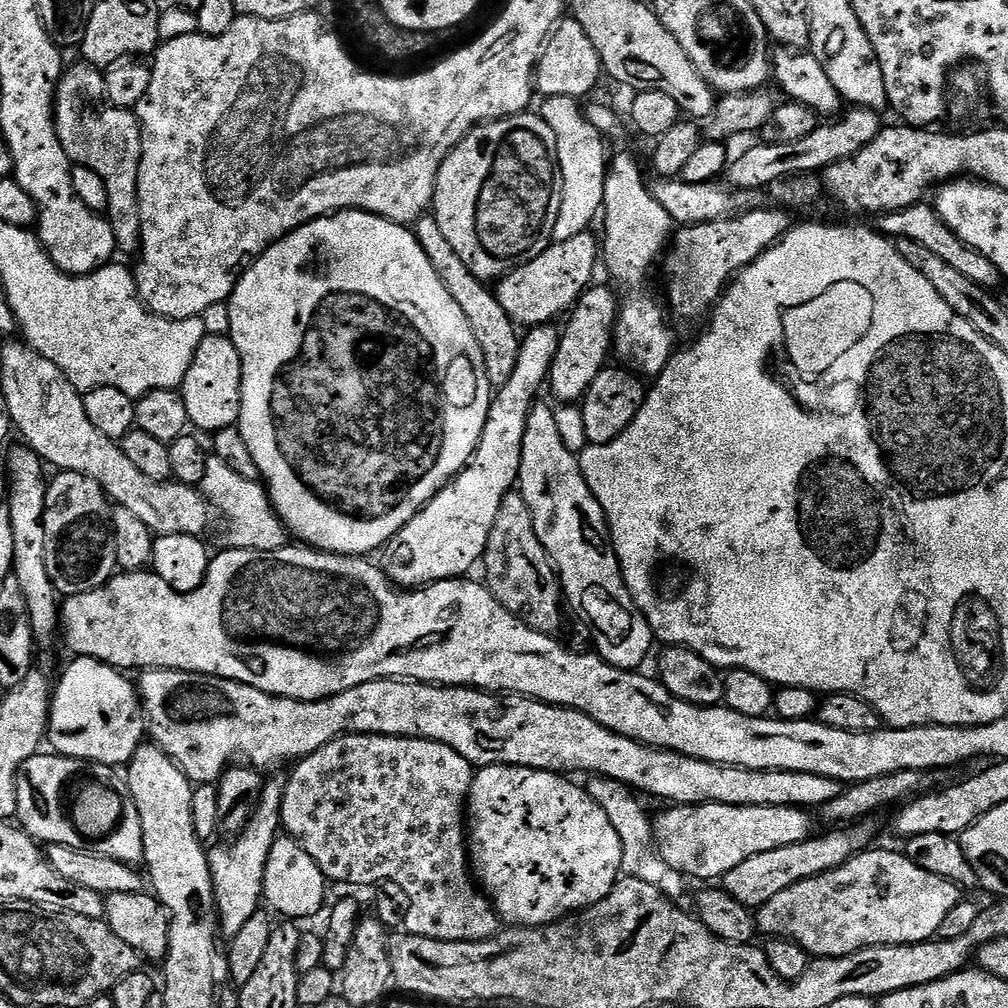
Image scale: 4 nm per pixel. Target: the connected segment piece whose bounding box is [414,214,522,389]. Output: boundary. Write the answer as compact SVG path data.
M431 214L421 216L414 225L414 231L418 246L422 246L422 254L430 258L434 274L438 274L442 286L446 286L446 294L450 294L450 298L454 298L454 302L462 306L462 314L466 314L466 322L470 322L470 330L478 342L478 350L482 350L489 385L493 389L506 386L506 382L510 382L510 374L514 374L514 365L518 362L518 350L522 339L521 333L516 333L519 332L518 325L502 310L489 285L477 278L466 266L466 262L462 262L462 258L454 254L454 246L446 242L435 216Z

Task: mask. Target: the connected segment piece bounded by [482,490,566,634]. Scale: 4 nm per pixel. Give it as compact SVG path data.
M518 490L505 494L502 506L498 506L498 518L494 518L494 530L490 530L490 542L484 551L483 568L488 575L486 587L501 606L510 610L510 614L518 617L527 628L549 634L559 633L564 612L566 616L560 577L556 575L552 559L546 554L542 542L538 542L530 506L526 506L524 495Z

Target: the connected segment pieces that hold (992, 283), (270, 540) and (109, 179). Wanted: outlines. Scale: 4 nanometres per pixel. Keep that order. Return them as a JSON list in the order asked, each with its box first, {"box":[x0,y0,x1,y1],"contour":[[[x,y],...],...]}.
[{"box":[878,202,1002,290],"contour":[[[921,202],[911,204],[909,208],[897,212],[885,212],[879,220],[878,228],[883,235],[896,240],[918,242],[918,246],[926,246],[926,250],[931,250],[938,258],[942,258],[942,262],[947,262],[951,268],[958,270],[958,274],[970,278],[970,282],[989,290],[996,290],[996,287],[1002,284],[1002,277],[994,262],[990,262],[986,254],[978,254],[978,250],[966,246],[966,242],[962,242],[958,234],[954,234],[946,226],[946,222],[942,222],[942,218],[931,203]]]},{"box":[198,456,287,552],"contour":[[[212,456],[208,459],[205,477],[198,488],[208,502],[222,512],[228,524],[228,529],[225,530],[222,538],[223,549],[254,549],[256,552],[273,552],[287,547],[287,528],[273,511],[267,489],[259,481],[242,478],[220,459]]]},{"box":[54,70,140,254],"contour":[[[96,70],[87,71],[69,71],[61,79],[54,105],[56,133],[73,165],[94,170],[94,174],[106,182],[106,219],[110,230],[114,230],[116,247],[121,253],[136,254],[140,251],[140,123],[136,120],[135,111],[109,106],[104,94],[103,75]]]}]

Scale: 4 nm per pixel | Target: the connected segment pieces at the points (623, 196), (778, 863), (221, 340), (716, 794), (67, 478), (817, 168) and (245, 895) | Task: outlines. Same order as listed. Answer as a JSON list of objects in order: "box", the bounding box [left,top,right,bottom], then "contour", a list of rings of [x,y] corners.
[{"box":[602,152,674,378],"contour":[[[620,152],[611,157],[610,167],[608,169],[608,176],[604,180],[604,207],[602,209],[602,221],[604,220],[604,240],[602,236],[602,264],[608,267],[608,272],[613,276],[614,279],[617,280],[618,283],[624,287],[624,296],[622,292],[622,299],[618,304],[618,315],[616,317],[616,331],[614,333],[614,356],[616,356],[621,365],[627,368],[629,372],[636,373],[637,376],[641,378],[655,378],[659,376],[660,371],[663,370],[664,367],[667,366],[669,360],[672,359],[674,355],[674,347],[672,348],[672,332],[668,329],[668,320],[669,317],[666,315],[666,308],[663,303],[660,304],[658,301],[652,297],[652,292],[648,289],[648,275],[652,272],[652,267],[657,267],[658,261],[663,257],[669,243],[670,237],[674,232],[674,225],[672,219],[670,218],[670,214],[666,214],[666,210],[662,210],[662,206],[658,206],[658,202],[655,198],[652,197],[651,187],[646,183],[644,185],[644,180],[640,177],[640,164],[635,160],[634,157],[631,156],[628,152]]]},{"box":[722,818,876,910],"contour":[[[865,818],[847,826],[835,827],[832,830],[834,832],[822,836],[814,834],[794,846],[778,846],[778,850],[754,854],[754,858],[746,858],[746,862],[734,866],[734,870],[724,875],[722,887],[747,908],[753,910],[761,908],[766,902],[770,902],[770,898],[774,898],[774,894],[782,894],[782,890],[787,890],[806,878],[826,874],[859,856],[871,845],[868,843],[876,836],[876,828],[872,823],[871,819]]]},{"box":[182,335,242,434],"contour":[[[205,335],[203,342],[198,346],[198,354],[194,354],[194,362],[190,362],[190,370],[186,370],[182,395],[186,402],[188,423],[193,429],[215,434],[223,428],[233,427],[239,421],[242,402],[242,358],[227,335]]]},{"box":[138,668,842,810],"contour":[[[162,668],[159,670],[144,670],[139,673],[140,680],[138,679],[138,691],[140,694],[141,701],[144,705],[144,719],[146,721],[146,732],[150,737],[151,743],[158,745],[168,757],[170,757],[178,767],[187,774],[188,779],[192,781],[193,785],[199,786],[202,784],[216,784],[220,777],[223,776],[225,770],[236,761],[244,761],[252,765],[253,768],[257,770],[265,770],[264,768],[280,768],[283,764],[291,765],[293,762],[299,762],[304,759],[305,756],[314,754],[314,750],[322,750],[322,746],[326,746],[331,740],[336,739],[337,736],[350,736],[353,734],[370,734],[371,736],[414,736],[422,740],[433,740],[439,744],[445,744],[450,746],[450,750],[454,750],[458,754],[462,754],[462,758],[466,758],[466,762],[470,762],[477,769],[489,768],[495,764],[513,764],[519,768],[540,768],[543,772],[554,772],[557,774],[572,774],[568,772],[592,772],[593,777],[608,777],[612,780],[617,780],[618,783],[622,783],[625,787],[635,790],[637,793],[645,792],[648,796],[657,796],[660,800],[668,800],[664,802],[671,802],[676,806],[691,806],[694,804],[729,804],[730,806],[782,806],[783,808],[803,808],[805,810],[816,810],[823,809],[825,804],[834,802],[834,798],[838,798],[838,794],[842,790],[842,785],[839,780],[834,778],[822,778],[822,774],[798,774],[797,772],[791,772],[790,770],[750,770],[749,768],[735,768],[734,766],[726,766],[725,764],[711,764],[710,762],[702,762],[701,760],[695,760],[689,756],[683,756],[677,752],[668,752],[665,748],[651,748],[648,744],[640,744],[636,740],[631,740],[625,736],[619,736],[617,732],[611,732],[606,726],[602,726],[598,722],[594,722],[594,718],[590,718],[585,714],[585,712],[579,712],[573,708],[563,708],[557,704],[547,704],[541,700],[532,700],[528,696],[517,696],[515,694],[501,694],[498,692],[481,692],[478,688],[445,688],[438,684],[420,684],[417,680],[375,680],[374,682],[366,682],[362,686],[354,686],[350,690],[345,692],[340,692],[336,696],[328,696],[325,700],[291,700],[285,696],[271,696],[269,692],[263,692],[258,690],[254,686],[246,686],[245,684],[239,684],[237,680],[223,680],[217,676],[203,676],[197,672],[175,672],[172,668]]]},{"box":[44,472,118,598],"contour":[[[77,472],[55,473],[56,477],[47,481],[48,493],[44,507],[44,529],[46,530],[46,574],[50,574],[50,582],[56,587],[61,597],[67,598],[86,594],[95,588],[101,588],[107,580],[117,575],[118,569],[114,558],[114,542],[112,541],[112,510],[108,495],[98,486],[94,478]]]},{"box":[726,107,882,192],"contour":[[[853,107],[848,111],[852,112],[845,111],[839,118],[821,123],[814,130],[814,134],[802,138],[802,142],[756,142],[753,148],[746,149],[737,160],[735,157],[729,163],[726,169],[727,183],[742,192],[756,192],[761,190],[760,188],[768,188],[771,184],[778,183],[779,180],[791,181],[793,178],[807,177],[804,176],[807,172],[823,173],[831,164],[837,164],[858,154],[867,144],[874,142],[874,138],[880,133],[882,116],[871,108]]]},{"box":[208,779,285,938],"contour":[[[269,779],[265,783],[260,802],[256,805],[248,825],[239,836],[229,839],[228,844],[220,844],[208,852],[208,865],[212,871],[212,898],[214,911],[218,917],[218,928],[225,937],[231,938],[250,922],[252,917],[252,899],[263,897],[266,858],[270,858],[270,846],[281,835],[280,807],[284,797],[285,781]]]}]

